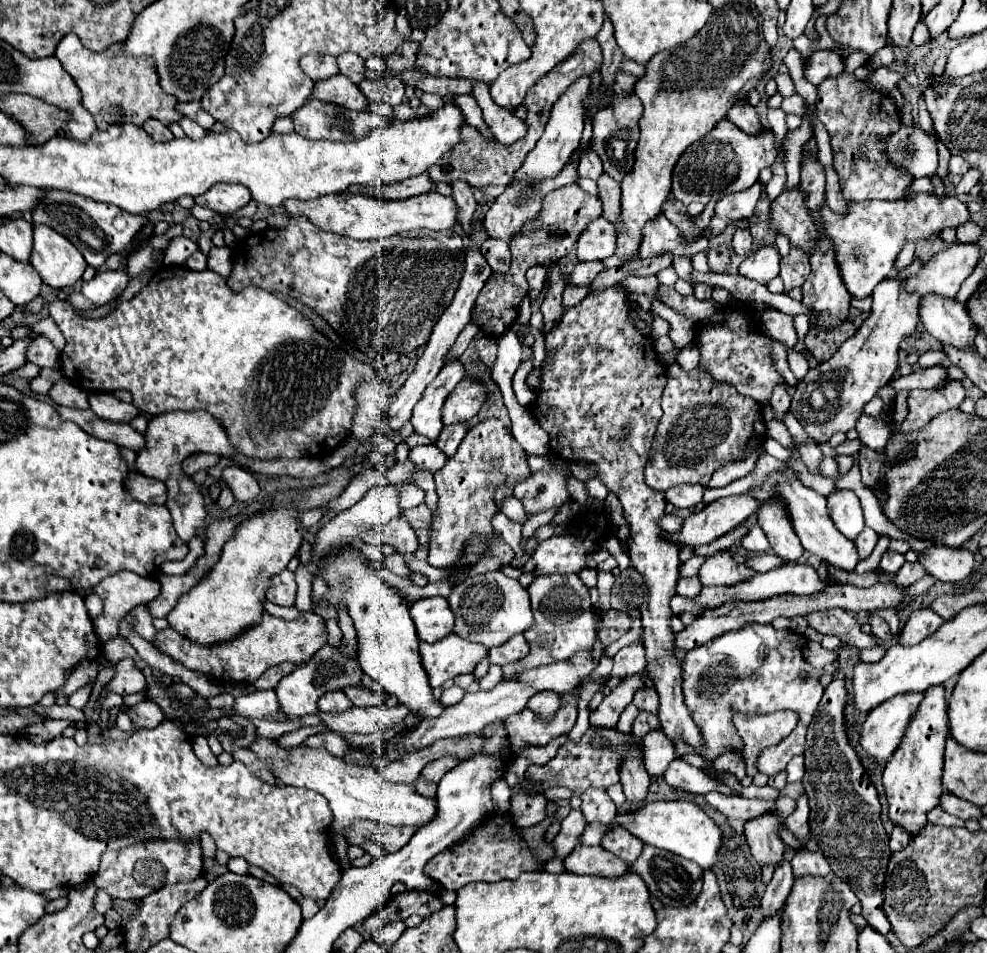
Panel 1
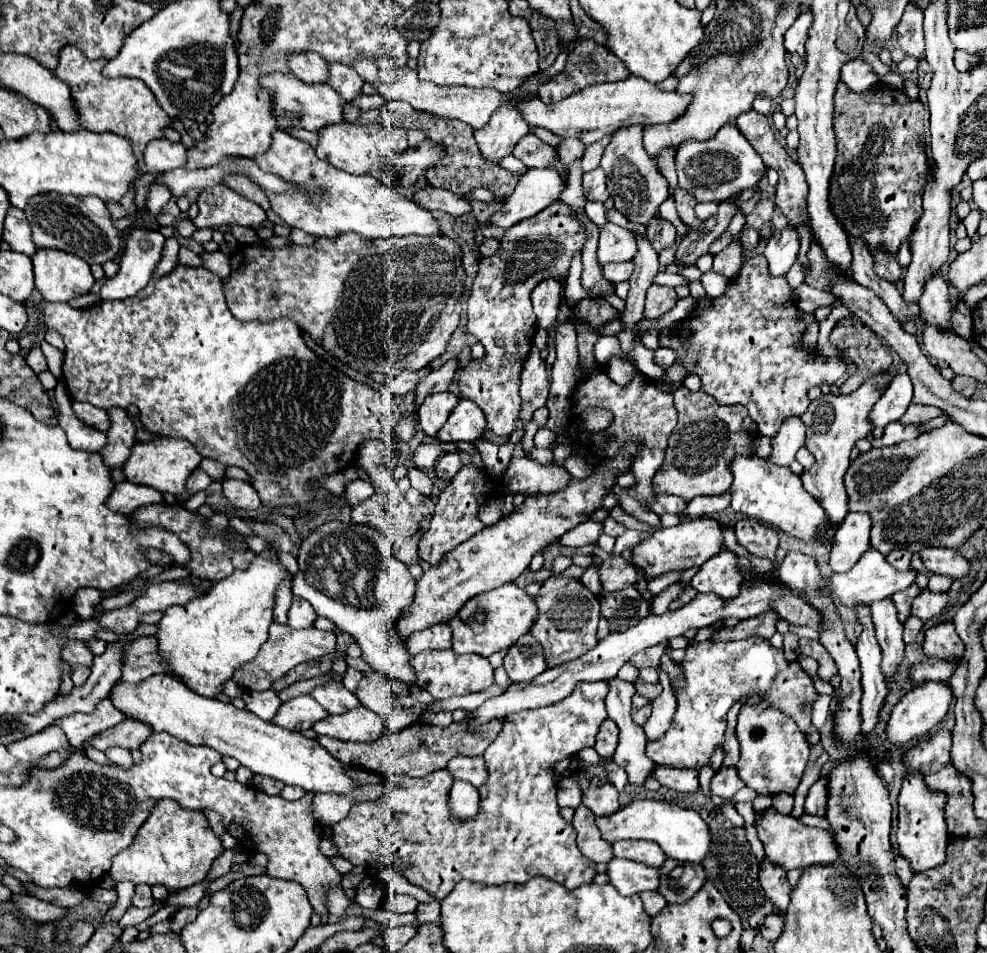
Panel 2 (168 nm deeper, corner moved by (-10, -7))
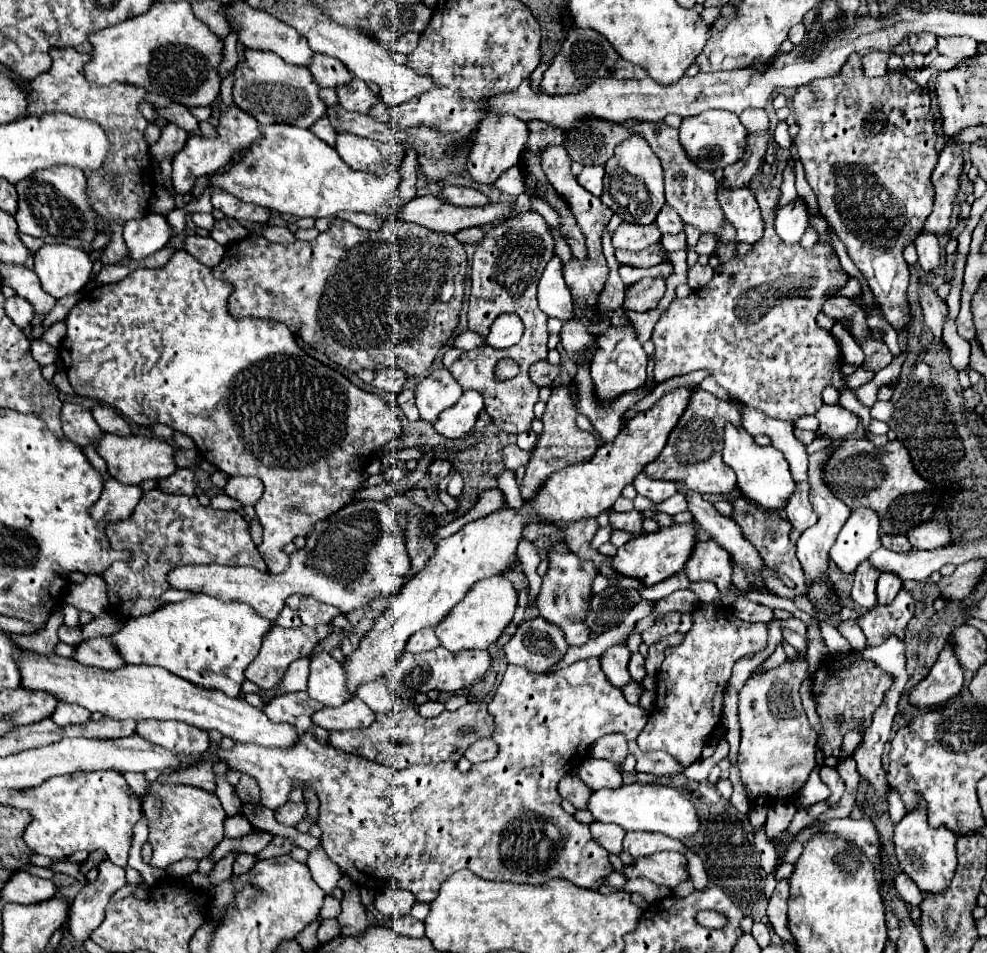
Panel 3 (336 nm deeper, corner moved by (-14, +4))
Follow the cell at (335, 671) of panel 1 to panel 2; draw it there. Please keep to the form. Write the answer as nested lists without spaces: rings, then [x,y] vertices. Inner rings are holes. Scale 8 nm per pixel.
[[[301,694],[297,698],[283,702],[271,722],[287,730],[307,730],[323,718],[327,718],[327,710],[309,694]]]

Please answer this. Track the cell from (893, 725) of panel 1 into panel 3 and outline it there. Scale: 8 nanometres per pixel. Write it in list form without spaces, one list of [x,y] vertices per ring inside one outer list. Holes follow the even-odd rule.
[[[945,645],[931,673],[917,687],[911,689],[909,701],[917,707],[939,705],[955,697],[961,691],[961,687],[963,687],[963,669],[959,665],[953,647]]]

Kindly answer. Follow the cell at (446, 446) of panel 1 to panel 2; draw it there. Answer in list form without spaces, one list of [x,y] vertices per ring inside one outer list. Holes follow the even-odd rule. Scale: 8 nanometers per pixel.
[[[447,452],[437,462],[437,476],[449,480],[449,478],[453,478],[459,472],[461,466],[463,466],[463,462],[461,462],[459,452]]]

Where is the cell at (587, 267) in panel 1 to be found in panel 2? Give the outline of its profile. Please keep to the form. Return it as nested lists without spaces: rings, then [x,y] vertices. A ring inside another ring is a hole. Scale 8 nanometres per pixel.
[[[621,262],[621,264],[607,264],[603,266],[603,278],[613,282],[613,284],[619,284],[623,280],[629,280],[633,272],[633,264],[631,262]]]

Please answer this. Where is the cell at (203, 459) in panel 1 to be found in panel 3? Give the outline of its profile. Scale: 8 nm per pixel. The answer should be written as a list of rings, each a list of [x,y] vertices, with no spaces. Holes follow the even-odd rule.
[[[177,469],[171,477],[165,477],[165,479],[157,481],[157,487],[159,487],[163,493],[193,495],[193,491],[195,491],[193,471],[189,471],[189,469]]]

